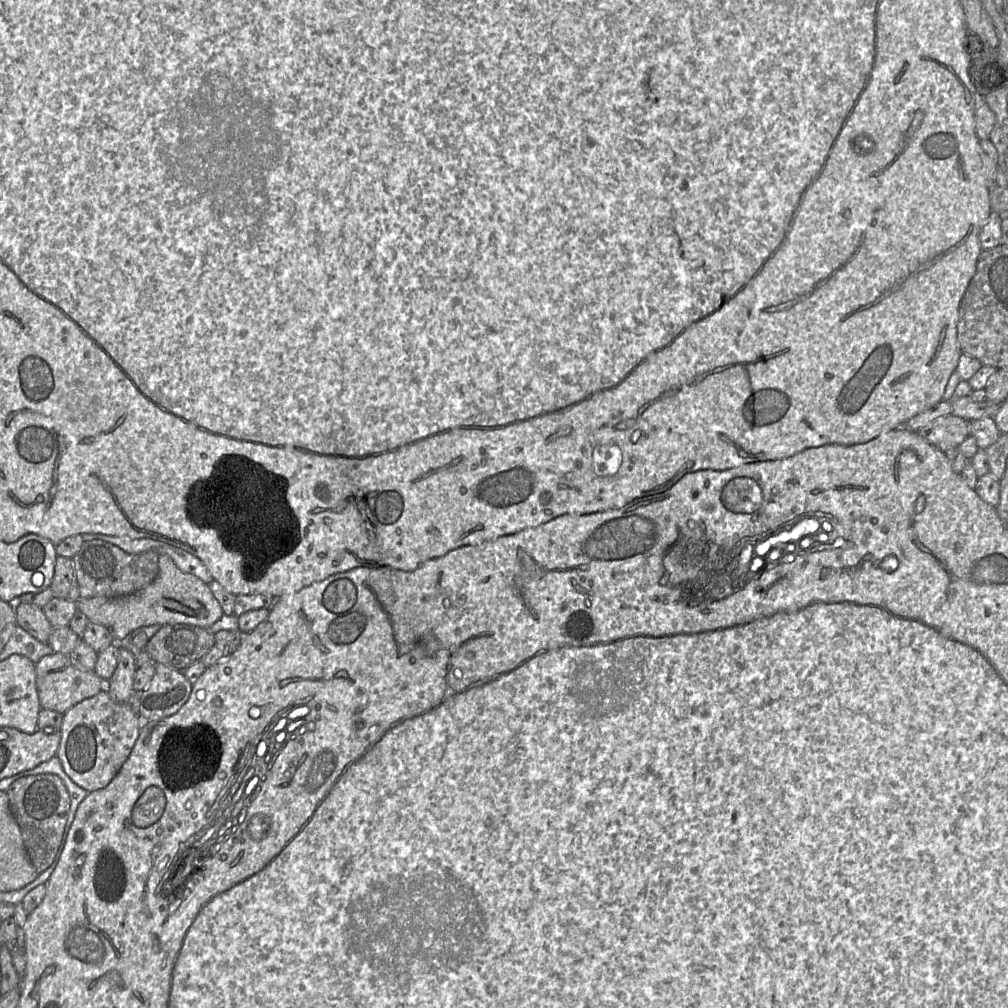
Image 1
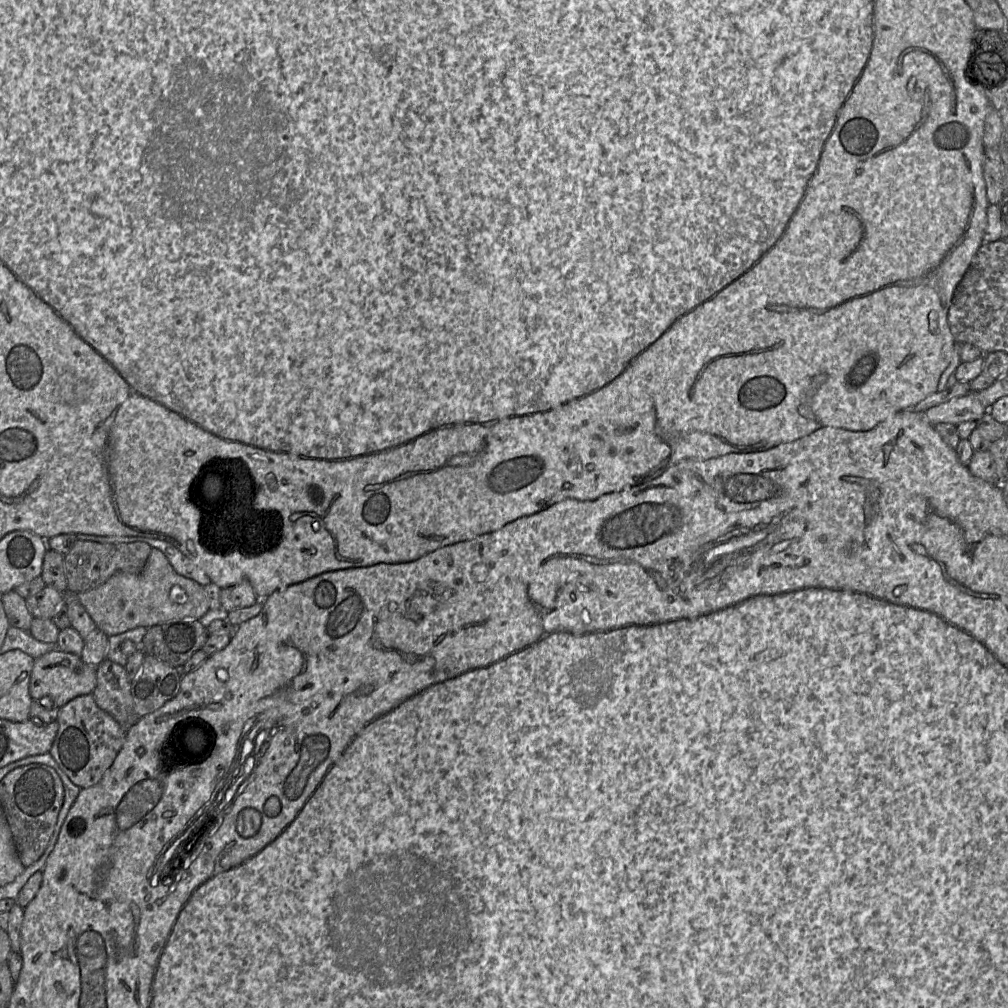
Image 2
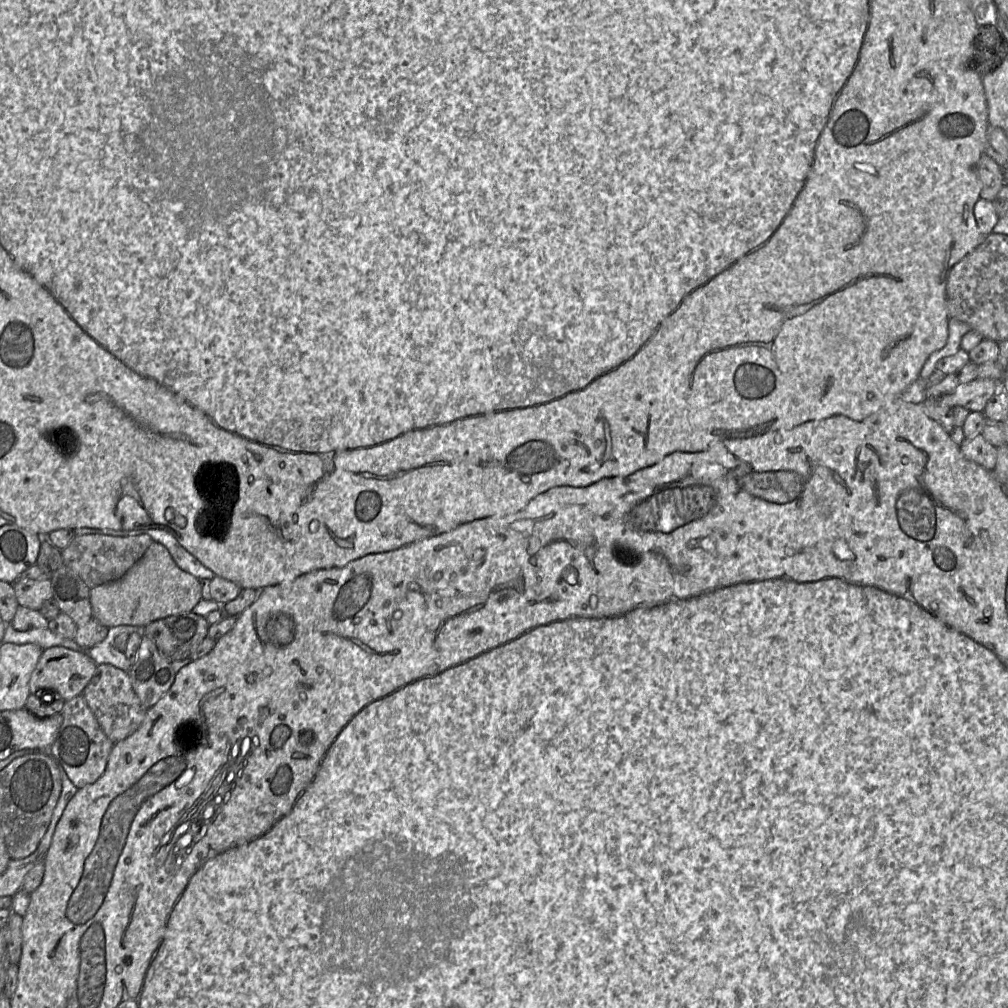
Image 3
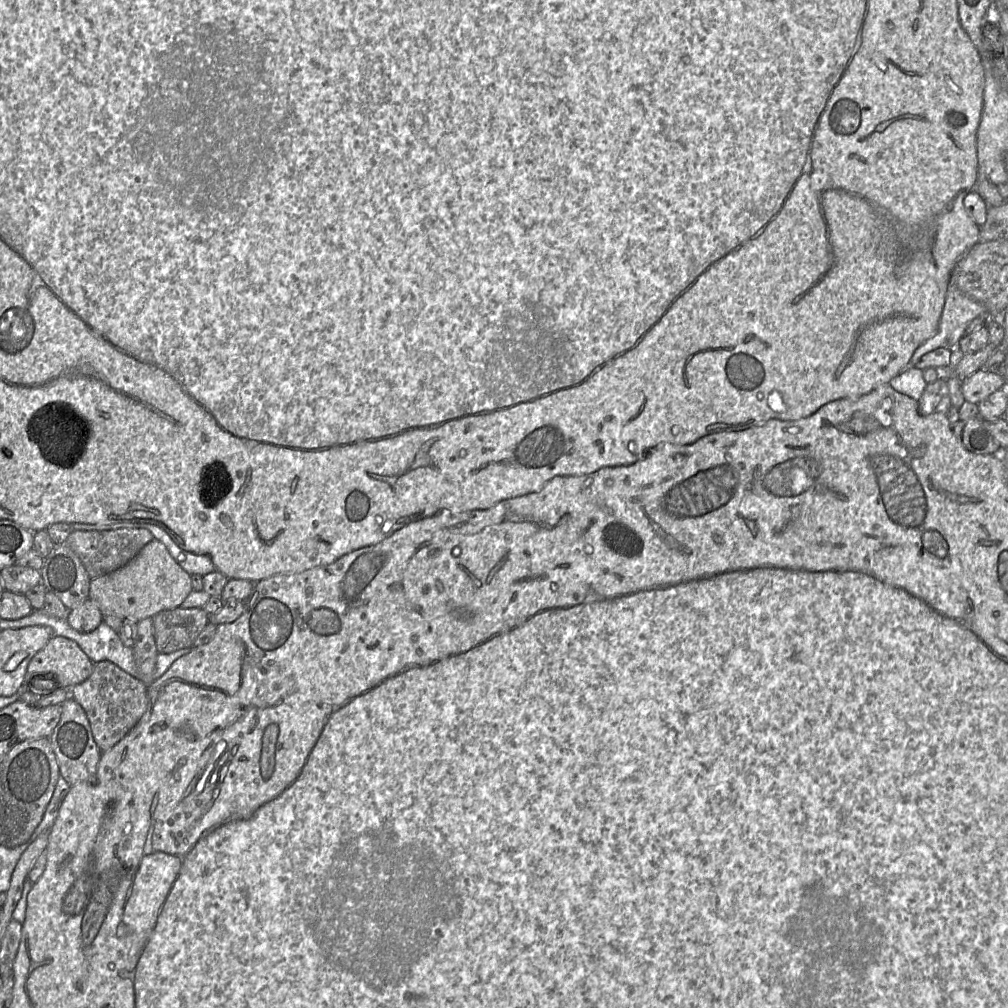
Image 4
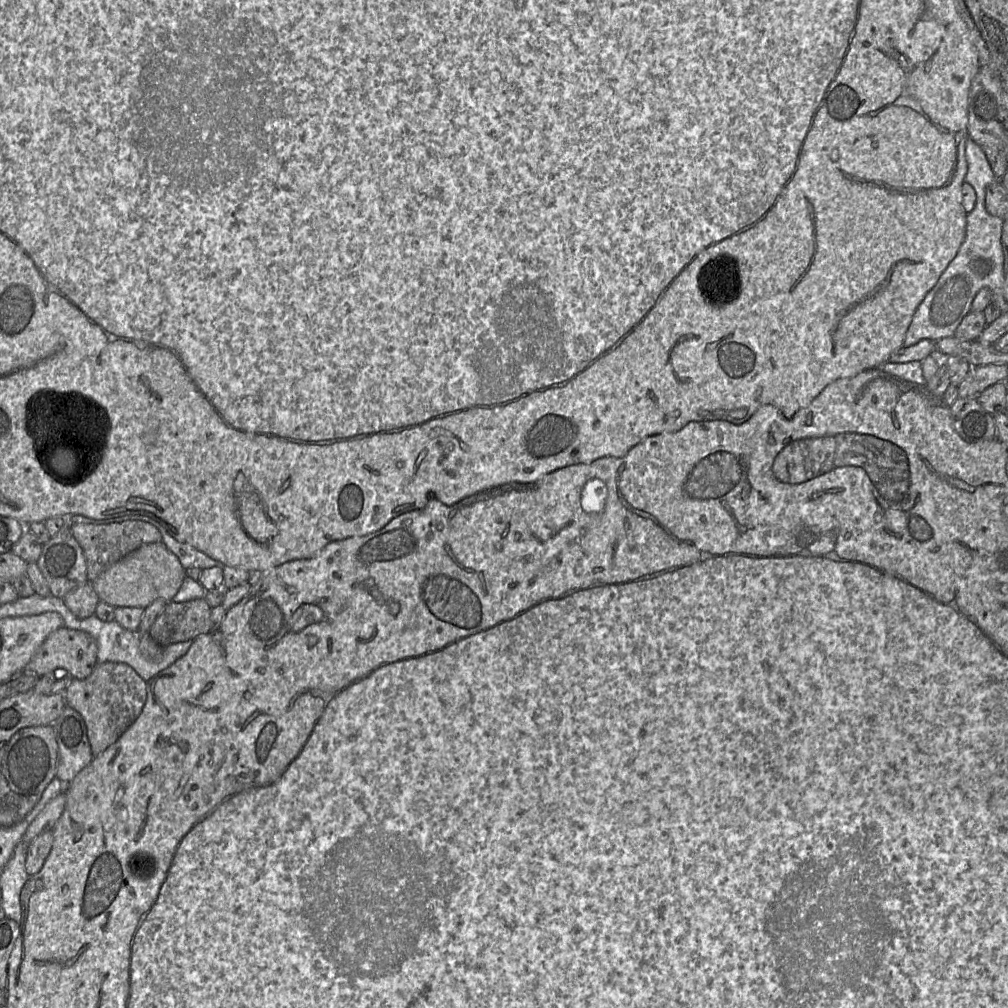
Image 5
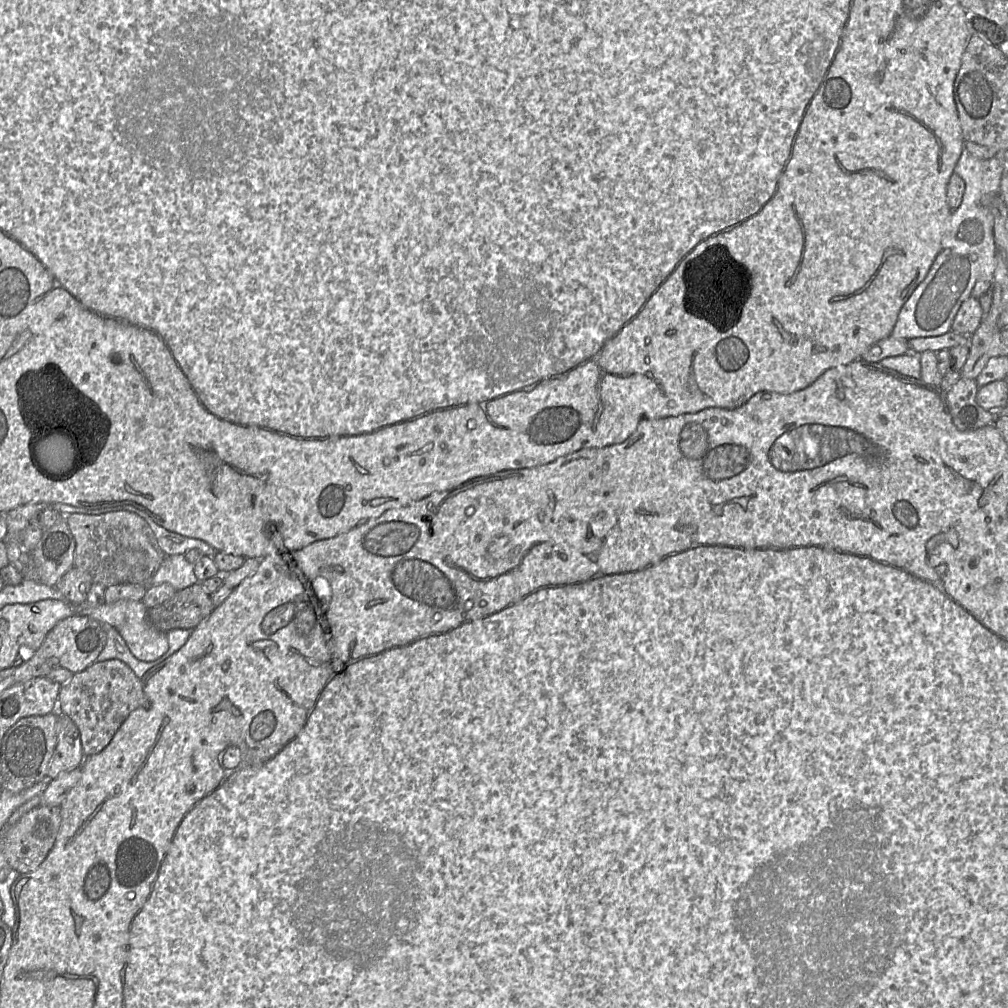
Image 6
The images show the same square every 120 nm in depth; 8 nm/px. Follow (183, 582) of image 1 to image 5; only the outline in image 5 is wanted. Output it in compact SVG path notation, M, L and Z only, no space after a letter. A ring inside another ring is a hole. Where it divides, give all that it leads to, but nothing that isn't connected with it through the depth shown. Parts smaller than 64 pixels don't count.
M163 542L143 544L103 571L91 582L101 601L113 607L145 609L153 601L172 601L187 576L179 559Z

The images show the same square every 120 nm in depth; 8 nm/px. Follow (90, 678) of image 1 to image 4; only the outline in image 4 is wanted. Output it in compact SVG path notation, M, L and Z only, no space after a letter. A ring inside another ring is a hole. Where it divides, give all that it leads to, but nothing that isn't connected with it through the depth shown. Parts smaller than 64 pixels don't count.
M53 636L29 662L25 674L23 688L29 685L34 676L48 676L44 681L55 679L59 687L71 689L84 682L93 672L94 664L76 642L62 636Z

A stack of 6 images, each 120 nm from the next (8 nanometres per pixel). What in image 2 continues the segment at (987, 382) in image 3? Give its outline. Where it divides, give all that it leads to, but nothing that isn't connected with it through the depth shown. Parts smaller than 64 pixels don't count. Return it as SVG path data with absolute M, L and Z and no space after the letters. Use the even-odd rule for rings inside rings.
M972 391L925 411L927 420L934 426L939 423L951 423L957 426L966 421L978 422L987 413L989 410Z

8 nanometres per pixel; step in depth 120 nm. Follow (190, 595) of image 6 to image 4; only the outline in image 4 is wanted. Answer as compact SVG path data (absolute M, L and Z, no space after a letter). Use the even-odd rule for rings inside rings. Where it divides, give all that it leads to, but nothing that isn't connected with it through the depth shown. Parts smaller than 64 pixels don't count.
M174 608L152 617L153 635L158 653L169 654L194 647L194 642L209 622L203 608Z

